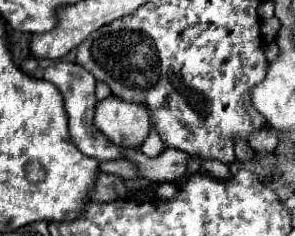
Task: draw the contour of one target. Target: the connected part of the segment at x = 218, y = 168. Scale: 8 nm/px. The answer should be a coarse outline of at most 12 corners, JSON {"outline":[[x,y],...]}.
{"outline":[[204,161],[202,169],[218,179],[228,177],[228,165]]}

